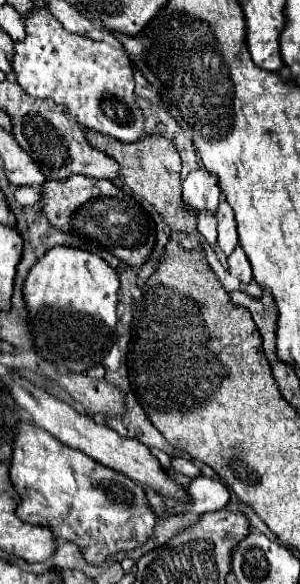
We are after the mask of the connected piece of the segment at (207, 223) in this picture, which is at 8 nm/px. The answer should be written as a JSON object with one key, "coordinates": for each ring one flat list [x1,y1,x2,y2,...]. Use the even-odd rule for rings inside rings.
{"coordinates":[[198,214,198,232,216,246,216,214]]}

